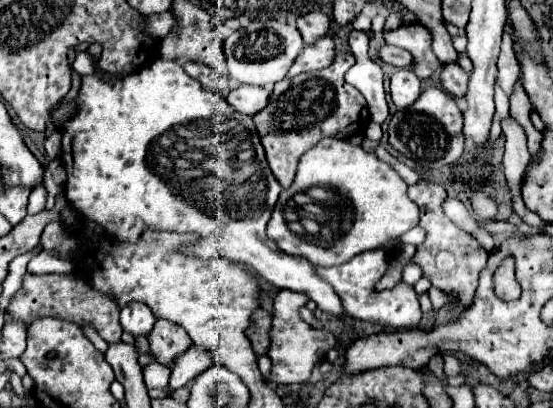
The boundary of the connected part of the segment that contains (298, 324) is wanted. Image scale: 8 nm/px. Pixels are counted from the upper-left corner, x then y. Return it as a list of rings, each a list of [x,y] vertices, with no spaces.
[[[283,289],[275,297],[275,315],[271,327],[271,349],[269,359],[273,363],[273,373],[267,381],[273,383],[303,383],[309,379],[313,365],[325,357],[329,349],[335,345],[335,337],[327,331],[313,329],[299,317],[299,307],[309,301],[309,295],[301,295],[297,291]]]

